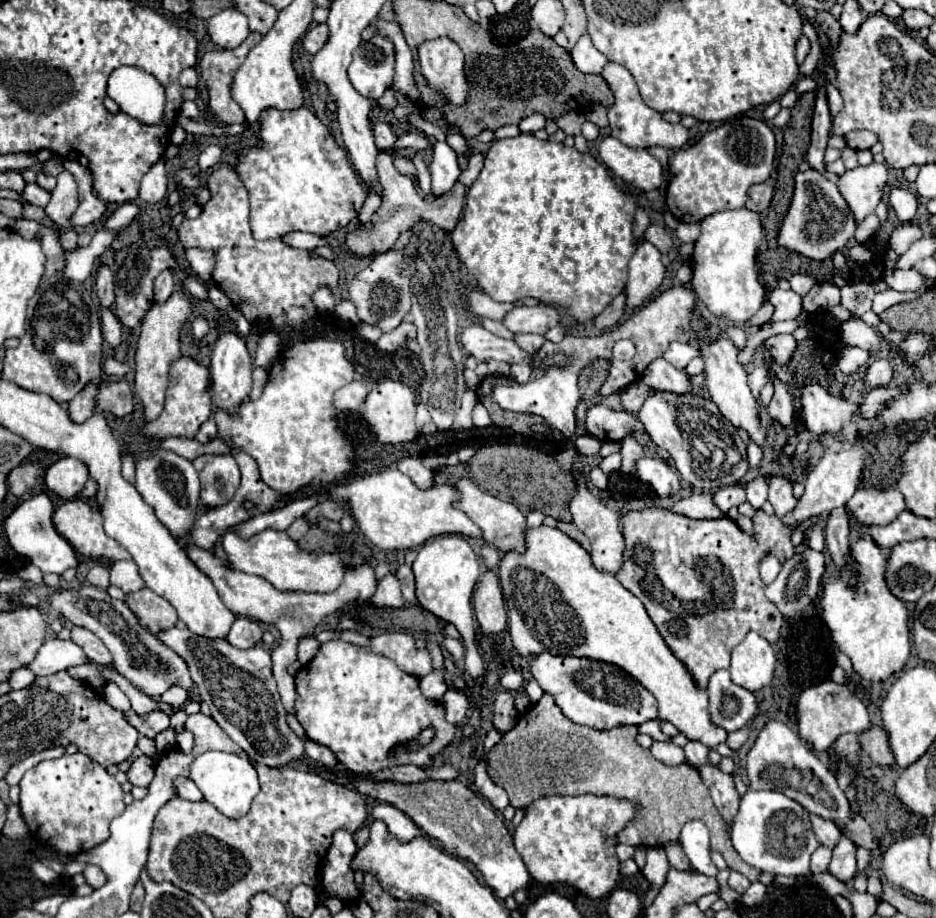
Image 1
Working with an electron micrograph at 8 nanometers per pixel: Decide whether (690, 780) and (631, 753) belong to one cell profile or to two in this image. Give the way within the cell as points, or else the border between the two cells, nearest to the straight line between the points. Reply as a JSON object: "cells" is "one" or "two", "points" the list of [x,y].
{"cells":"one","points":[[671,771]]}

